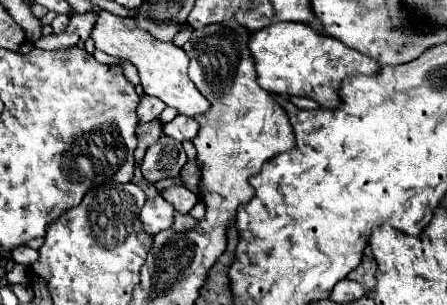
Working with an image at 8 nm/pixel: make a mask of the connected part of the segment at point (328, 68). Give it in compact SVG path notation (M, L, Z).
M272 23L250 35L248 49L256 65L256 81L262 89L278 95L302 95L320 103L320 107L334 109L338 105L338 85L344 77L364 73L378 73L378 63L366 57L334 37L314 33L304 23Z

